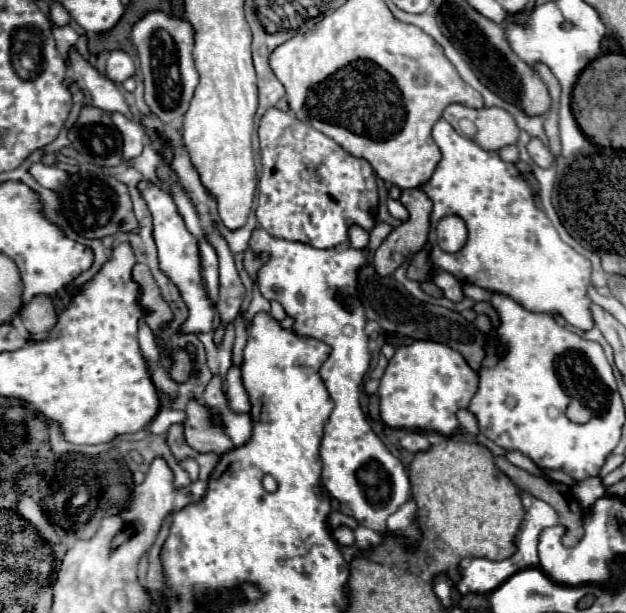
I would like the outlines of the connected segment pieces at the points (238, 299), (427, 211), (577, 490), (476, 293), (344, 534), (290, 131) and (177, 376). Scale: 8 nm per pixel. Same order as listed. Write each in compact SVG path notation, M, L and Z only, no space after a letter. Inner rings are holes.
M213 224L213 230L205 234L207 242L215 248L217 256L219 256L219 272L221 272L221 278L219 278L219 300L217 300L217 312L219 312L219 326L215 330L215 346L219 346L223 342L223 334L225 334L225 328L227 324L231 324L237 314L239 314L239 308L241 308L241 302L243 302L243 296L245 296L245 288L239 280L239 274L237 274L237 268L235 268L235 262L233 262L233 254L223 238L223 234L217 230L217 224Z
M413 188L413 190L403 190L401 194L401 204L409 210L409 218L401 222L389 236L387 240L377 248L373 256L373 266L377 274L381 276L391 276L411 254L417 254L425 244L427 244L427 234L429 234L429 218L431 218L431 208L433 202L431 198L423 192L423 188Z
M589 476L585 480L579 480L571 486L571 492L581 502L583 508L589 508L597 498L601 498L607 492L607 486L603 486L601 476Z
M463 284L463 294L467 298L475 300L475 302L479 302L479 300L491 300L491 296L493 296L489 290L483 290L483 288L475 286L475 284Z
M345 526L335 528L335 530L333 530L333 538L337 540L339 546L353 546L353 544L355 544L353 530L351 530L351 528L345 528Z
M267 110L259 122L259 142L263 174L259 180L259 202L257 202L257 222L259 228L267 230L273 238L303 242L313 248L333 248L347 240L347 228L359 224L365 230L373 228L371 210L377 208L377 184L375 172L369 162L355 158L341 150L329 136L301 122L293 112Z
M175 350L173 352L173 368L171 368L171 378L175 382L185 382L191 374L191 362L189 362L189 354L183 350Z

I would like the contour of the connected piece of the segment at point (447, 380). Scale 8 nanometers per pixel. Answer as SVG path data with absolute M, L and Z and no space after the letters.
M415 340L411 346L399 346L385 368L379 386L381 420L399 430L423 430L451 436L459 428L457 412L469 408L477 384L479 374L457 350L431 340Z

